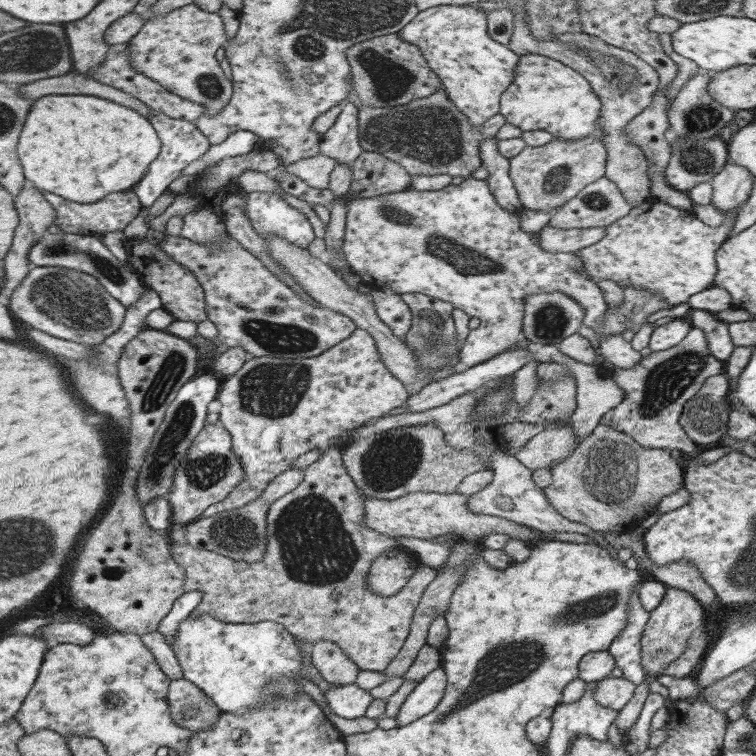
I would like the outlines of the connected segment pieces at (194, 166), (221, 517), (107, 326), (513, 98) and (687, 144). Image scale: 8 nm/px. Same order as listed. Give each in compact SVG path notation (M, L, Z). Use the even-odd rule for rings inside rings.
M235 130L233 134L228 134L223 142L210 145L209 149L199 157L199 159L185 166L179 175L201 174L207 166L219 162L222 158L233 157L259 149L261 139L251 131Z
M291 468L280 472L271 482L267 482L265 490L261 490L261 494L257 498L247 502L245 506L233 510L223 510L213 514L212 517L197 518L195 521L189 522L185 528L186 542L196 549L208 550L233 560L241 560L244 563L259 562L267 546L265 531L267 531L268 506L280 496L293 490L296 484L301 482L301 478L303 478L303 469Z
M53 265L29 269L10 295L7 309L31 329L89 347L116 332L124 318L124 307L93 276Z
M538 54L519 55L513 69L513 80L499 99L499 114L505 122L519 130L545 130L555 139L576 141L593 136L601 142L599 129L599 99L578 71L561 62Z
M668 137L670 159L665 167L665 182L686 192L701 181L709 181L727 162L727 146L718 137L685 140Z

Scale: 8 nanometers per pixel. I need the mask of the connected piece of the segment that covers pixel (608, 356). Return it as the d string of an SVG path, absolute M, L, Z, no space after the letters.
M620 335L598 338L599 351L607 363L626 370L640 362L639 352L632 350L630 341Z

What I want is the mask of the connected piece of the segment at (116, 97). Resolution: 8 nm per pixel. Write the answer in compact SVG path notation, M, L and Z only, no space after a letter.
M71 70L69 73L57 77L44 78L21 86L21 95L27 98L39 98L47 94L89 94L97 98L105 98L111 102L117 102L121 106L129 106L137 114L149 121L151 109L140 100L131 95L96 82L93 78L81 75L79 72Z

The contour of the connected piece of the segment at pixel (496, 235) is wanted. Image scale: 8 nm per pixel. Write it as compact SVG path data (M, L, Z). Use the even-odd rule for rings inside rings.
M474 178L464 179L458 185L448 183L439 190L417 191L407 188L403 191L395 191L379 196L372 196L369 198L351 198L345 196L345 225L343 239L341 240L341 250L345 255L345 262L350 267L350 271L355 273L363 284L369 288L378 289L379 287L386 286L387 288L395 291L400 296L404 293L420 293L441 300L442 302L449 302L455 309L462 310L462 312L469 318L479 319L479 326L475 330L471 330L465 337L463 344L458 350L458 363L455 372L459 373L467 368L473 367L477 364L482 364L499 354L506 351L515 351L516 349L525 349L531 343L522 335L522 319L524 316L524 303L526 297L533 294L542 294L542 292L562 292L562 294L582 309L583 315L581 323L584 327L593 329L594 332L600 332L600 324L602 324L602 317L604 310L608 308L606 301L603 299L603 294L598 288L601 279L609 279L617 284L620 289L622 288L636 288L636 290L651 291L656 294L660 300L667 302L670 307L679 305L680 303L687 303L690 309L699 309L708 311L709 313L719 313L722 310L731 308L731 296L723 288L712 286L713 277L716 273L716 264L714 261L715 251L721 246L721 243L727 239L727 233L733 226L736 211L725 211L722 213L723 222L719 226L707 226L703 222L697 220L691 211L673 208L664 202L657 201L650 198L644 199L639 206L632 207L625 216L613 221L605 227L605 236L591 244L585 246L581 250L570 252L553 253L541 249L539 246L538 232L527 233L518 226L518 218L511 211L507 211L497 205L495 197L489 191L487 181L477 180Z

